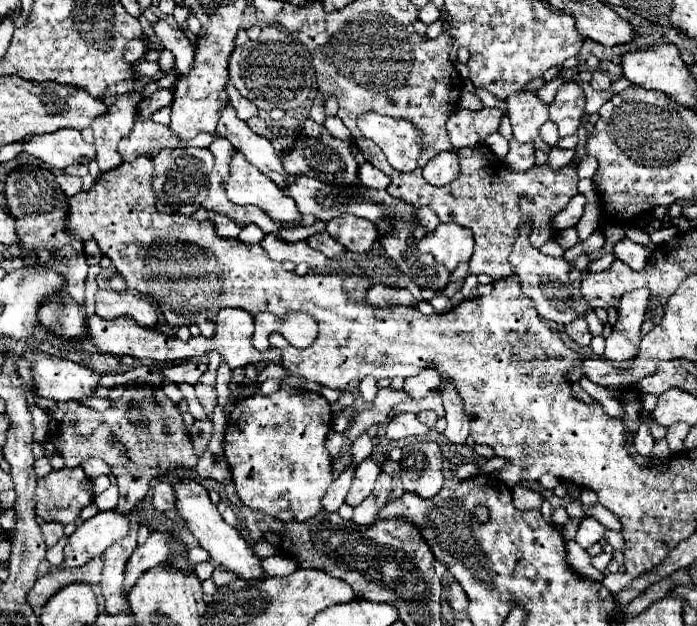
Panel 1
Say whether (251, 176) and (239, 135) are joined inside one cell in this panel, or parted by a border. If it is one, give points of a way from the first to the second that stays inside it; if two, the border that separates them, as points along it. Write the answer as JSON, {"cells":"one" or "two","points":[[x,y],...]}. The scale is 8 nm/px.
{"cells":"two","points":[[235,150],[240,150],[248,158],[248,161],[251,161],[264,175],[267,175],[284,191]]}

